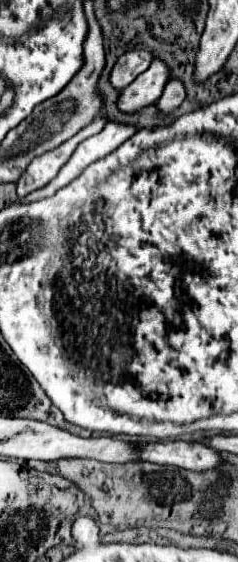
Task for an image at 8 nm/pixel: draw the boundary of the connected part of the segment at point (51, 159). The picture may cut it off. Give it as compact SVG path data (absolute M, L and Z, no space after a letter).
M99 115L91 125L87 125L85 129L81 129L77 135L73 135L71 139L67 139L63 145L59 145L59 147L43 153L41 157L35 157L29 163L29 167L25 169L25 173L21 175L21 179L17 181L17 195L19 195L19 199L23 199L25 195L29 195L29 193L33 193L33 191L37 191L41 187L45 187L59 173L59 169L69 161L69 157L73 155L75 147L83 139L87 139L91 135L97 135L105 127L105 123L107 123L107 119Z

